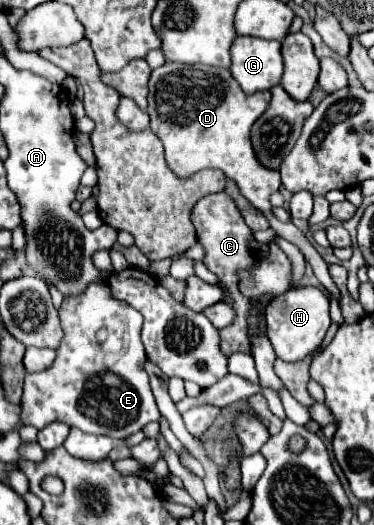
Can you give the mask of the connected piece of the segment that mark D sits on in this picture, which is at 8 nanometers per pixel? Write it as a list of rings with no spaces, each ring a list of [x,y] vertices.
[[[164,63],[150,73],[148,81],[150,129],[162,141],[170,169],[180,177],[188,177],[206,167],[224,171],[224,175],[238,185],[240,193],[268,219],[270,227],[302,251],[302,255],[314,269],[314,275],[328,289],[328,293],[340,299],[340,293],[330,279],[328,265],[306,239],[306,235],[296,225],[278,221],[272,213],[270,197],[280,187],[280,175],[262,167],[250,145],[250,127],[264,113],[268,101],[270,91],[246,95],[234,81],[230,71],[222,67]]]

